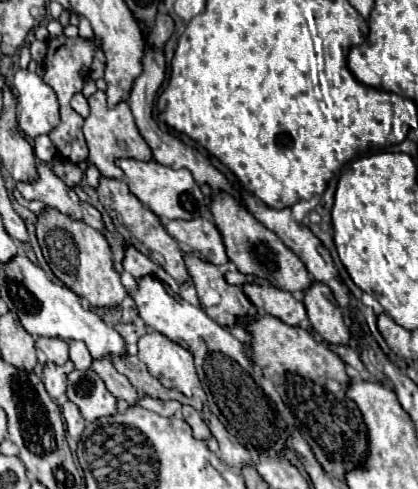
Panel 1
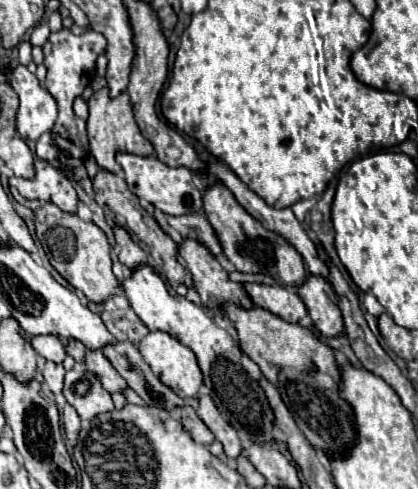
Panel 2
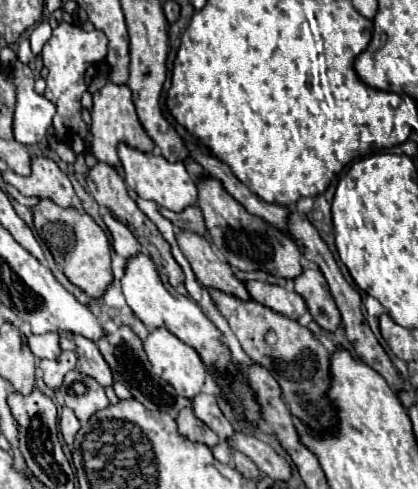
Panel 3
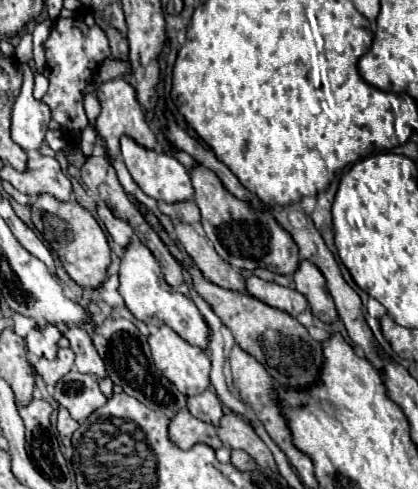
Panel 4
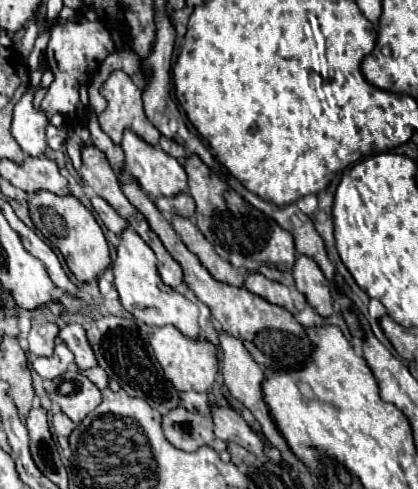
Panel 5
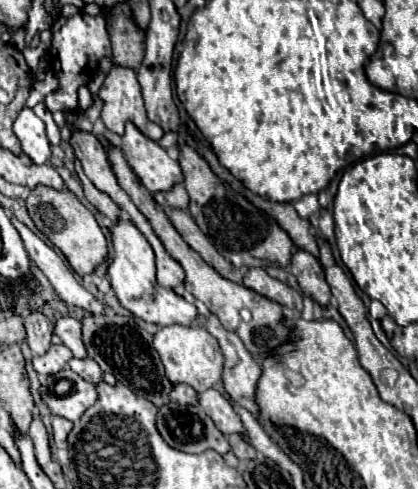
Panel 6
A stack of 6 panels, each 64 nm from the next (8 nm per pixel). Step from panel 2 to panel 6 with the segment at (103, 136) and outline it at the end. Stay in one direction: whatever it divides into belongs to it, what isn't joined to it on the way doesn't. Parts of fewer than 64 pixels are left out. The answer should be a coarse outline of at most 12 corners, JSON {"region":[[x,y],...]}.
{"region":[[110,68],[100,98],[102,122],[122,136],[132,122],[150,140],[164,136],[148,120],[136,72]]}

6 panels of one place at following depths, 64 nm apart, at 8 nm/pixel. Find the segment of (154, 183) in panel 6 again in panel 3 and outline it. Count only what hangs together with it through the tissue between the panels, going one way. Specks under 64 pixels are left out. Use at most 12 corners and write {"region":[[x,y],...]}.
{"region":[[118,146],[126,186],[160,208],[196,206],[182,162]]}

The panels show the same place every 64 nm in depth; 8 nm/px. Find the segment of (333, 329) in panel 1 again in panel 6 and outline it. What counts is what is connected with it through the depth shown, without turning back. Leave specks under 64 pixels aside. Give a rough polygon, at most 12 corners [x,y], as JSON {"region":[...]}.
{"region":[[296,250],[290,272],[300,290],[320,306],[332,296],[324,268],[312,254]]}

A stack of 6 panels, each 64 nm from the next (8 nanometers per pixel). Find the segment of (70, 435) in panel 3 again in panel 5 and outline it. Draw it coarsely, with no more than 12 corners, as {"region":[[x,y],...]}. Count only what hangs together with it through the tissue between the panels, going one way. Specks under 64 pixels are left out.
{"region":[[64,412],[52,420],[62,448],[68,448],[68,436],[76,428]]}

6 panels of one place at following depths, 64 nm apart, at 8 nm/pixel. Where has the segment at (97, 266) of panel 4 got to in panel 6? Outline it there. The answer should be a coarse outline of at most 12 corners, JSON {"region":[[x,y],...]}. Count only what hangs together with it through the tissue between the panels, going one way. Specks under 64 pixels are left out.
{"region":[[36,186],[36,228],[78,276],[108,256],[94,214],[70,190]]}

